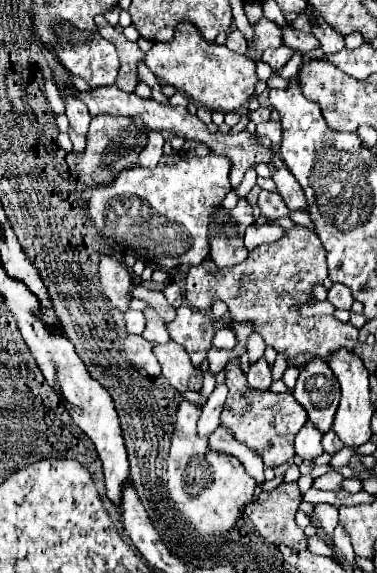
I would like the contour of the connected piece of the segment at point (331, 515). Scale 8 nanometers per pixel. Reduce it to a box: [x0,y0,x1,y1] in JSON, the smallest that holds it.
[314,504,338,538]

